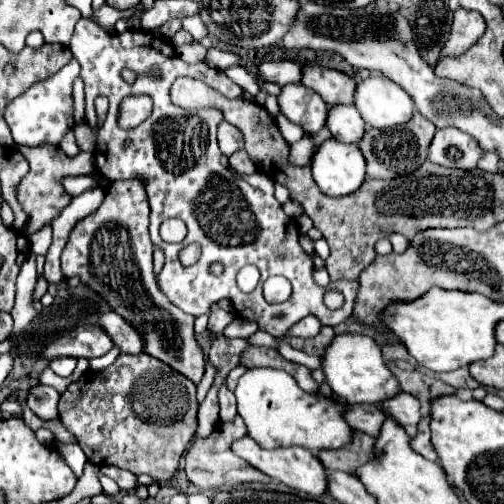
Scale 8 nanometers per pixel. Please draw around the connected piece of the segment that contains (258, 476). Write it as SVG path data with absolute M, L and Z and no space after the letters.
M237 416L231 424L217 424L215 430L207 436L207 438L199 438L191 444L191 448L185 452L183 460L185 460L185 472L187 472L187 478L201 490L217 490L217 488L235 488L237 484L241 482L253 482L253 480L259 480L259 482L269 482L269 478L255 470L253 466L249 466L243 458L235 456L231 452L231 442L245 436L245 424L243 420Z

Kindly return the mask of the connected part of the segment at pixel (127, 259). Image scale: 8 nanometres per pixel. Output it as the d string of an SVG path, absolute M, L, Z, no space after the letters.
M113 182L105 190L103 204L79 220L61 256L63 276L77 276L81 284L99 294L115 314L125 318L145 342L143 352L169 364L173 370L199 382L205 372L205 356L195 340L191 314L185 314L159 292L153 274L153 244L149 240L149 198L143 182Z

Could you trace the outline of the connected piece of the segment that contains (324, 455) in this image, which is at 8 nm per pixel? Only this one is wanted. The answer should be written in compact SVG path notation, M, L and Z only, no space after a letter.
M353 430L351 442L347 446L337 450L321 450L317 456L327 470L343 470L353 474L359 464L371 458L371 452L373 452L373 438Z

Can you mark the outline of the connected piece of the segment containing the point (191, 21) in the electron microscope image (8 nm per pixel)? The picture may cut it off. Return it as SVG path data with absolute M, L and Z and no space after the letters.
M199 14L195 16L189 16L189 18L183 18L183 28L193 36L195 42L201 42L205 36L209 36L207 28L205 28L205 22L201 20Z

